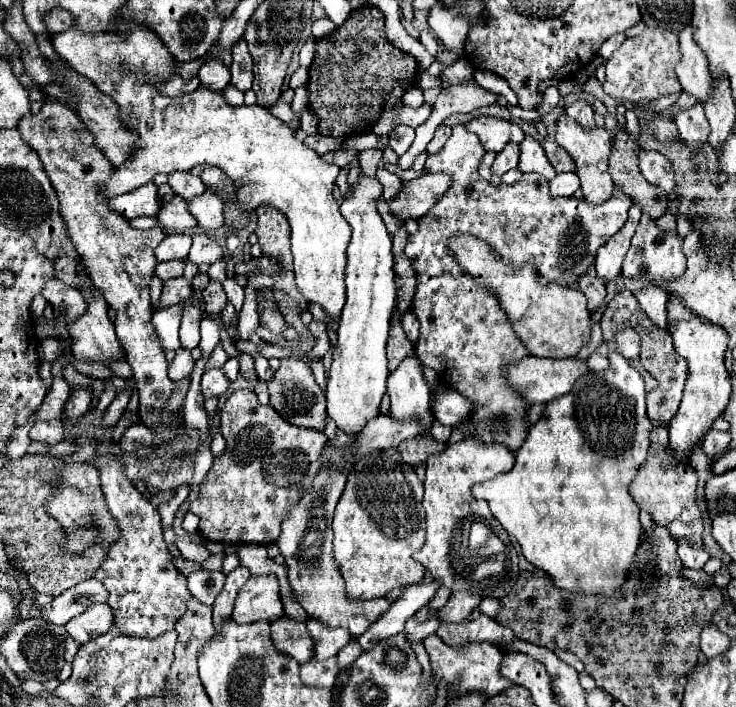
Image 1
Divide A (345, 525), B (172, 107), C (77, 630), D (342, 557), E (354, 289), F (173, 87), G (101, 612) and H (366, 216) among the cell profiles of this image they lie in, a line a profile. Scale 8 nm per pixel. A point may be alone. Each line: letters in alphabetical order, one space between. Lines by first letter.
A D
B
C G
E H
F

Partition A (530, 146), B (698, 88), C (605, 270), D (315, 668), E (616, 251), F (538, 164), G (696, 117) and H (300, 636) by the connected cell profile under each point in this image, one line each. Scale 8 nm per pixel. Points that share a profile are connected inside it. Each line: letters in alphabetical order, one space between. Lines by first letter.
A F
B
C E
D
G
H

